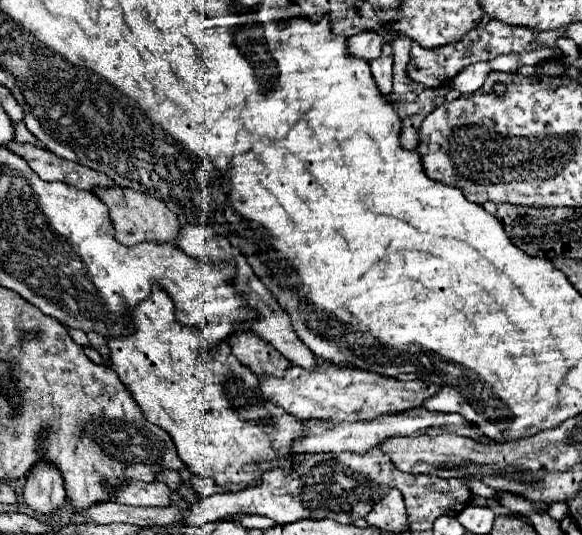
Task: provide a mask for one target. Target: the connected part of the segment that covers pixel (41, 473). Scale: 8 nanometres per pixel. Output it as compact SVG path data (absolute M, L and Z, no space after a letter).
M37 464L27 476L25 504L39 516L53 516L65 504L63 478L51 468L51 464Z

